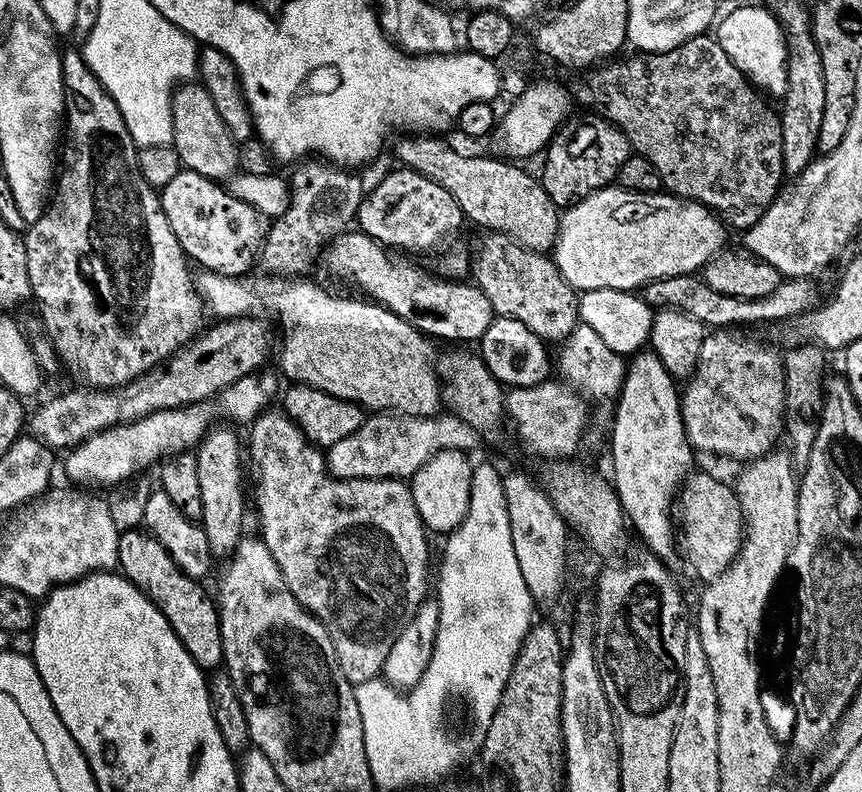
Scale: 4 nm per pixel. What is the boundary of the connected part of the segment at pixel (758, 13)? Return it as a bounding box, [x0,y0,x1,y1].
[714,4,790,97]

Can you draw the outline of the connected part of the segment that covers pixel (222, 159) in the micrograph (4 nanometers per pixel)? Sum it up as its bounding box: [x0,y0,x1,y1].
[172,82,240,182]

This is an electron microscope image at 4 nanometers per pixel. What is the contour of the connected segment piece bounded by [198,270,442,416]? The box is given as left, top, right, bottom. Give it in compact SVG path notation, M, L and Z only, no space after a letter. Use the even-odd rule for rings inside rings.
M204 270L204 271L201 271L198 276L198 291L199 291L200 295L204 297L204 303L210 309L211 315L213 312L213 314L216 315L216 318L237 318L239 316L247 316L249 314L255 313L257 310L260 310L260 309L256 309L256 308L260 308L260 307L269 308L270 311L277 312L277 314L280 315L281 326L284 328L288 328L284 332L284 345L282 345L281 348L279 345L279 348L278 348L278 356L279 356L279 352L280 352L280 368L281 368L281 369L279 368L279 371L281 373L283 373L283 375L285 377L287 377L286 375L288 375L290 378L289 381L295 382L297 384L309 384L309 386L311 386L311 388L317 388L318 390L322 390L326 394L330 394L334 398L342 398L343 400L349 400L350 403L359 404L368 410L391 410L394 412L399 412L399 413L406 415L406 416L434 416L434 415L437 415L438 409L441 407L441 404L442 404L442 401L441 401L441 378L440 378L440 376L437 375L438 352L437 352L437 350L435 351L434 349L432 349L433 341L431 339L429 339L429 337L425 336L423 332L419 332L419 330L416 329L414 326L410 326L410 322L406 322L402 318L398 318L398 314L394 314L393 312L391 312L391 310L384 307L383 304L369 302L367 299L364 299L364 298L359 298L360 300L351 300L351 298L348 296L331 296L331 294L328 293L326 289L319 288L319 286L316 284L311 284L311 282L310 282L311 279L308 279L308 278L263 278L264 280L256 280L256 281L252 281L252 280L248 280L248 279L252 279L252 278L245 278L244 276L220 276L216 272L210 272L210 271Z

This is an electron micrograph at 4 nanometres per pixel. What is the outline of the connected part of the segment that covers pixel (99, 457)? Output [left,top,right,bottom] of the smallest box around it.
[64,403,212,490]

